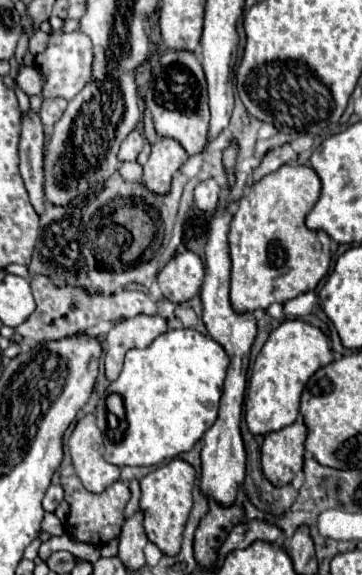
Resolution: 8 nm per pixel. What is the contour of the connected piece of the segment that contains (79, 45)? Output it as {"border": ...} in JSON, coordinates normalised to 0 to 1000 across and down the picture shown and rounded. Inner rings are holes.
{"border":[[[221,54],[171,57],[171,61],[144,57],[127,89],[99,96],[99,117],[110,120],[110,127],[122,134],[116,169],[122,172],[144,172],[144,169],[199,172],[254,137],[249,110],[254,110],[254,71],[243,68],[243,61],[232,61]]]}

